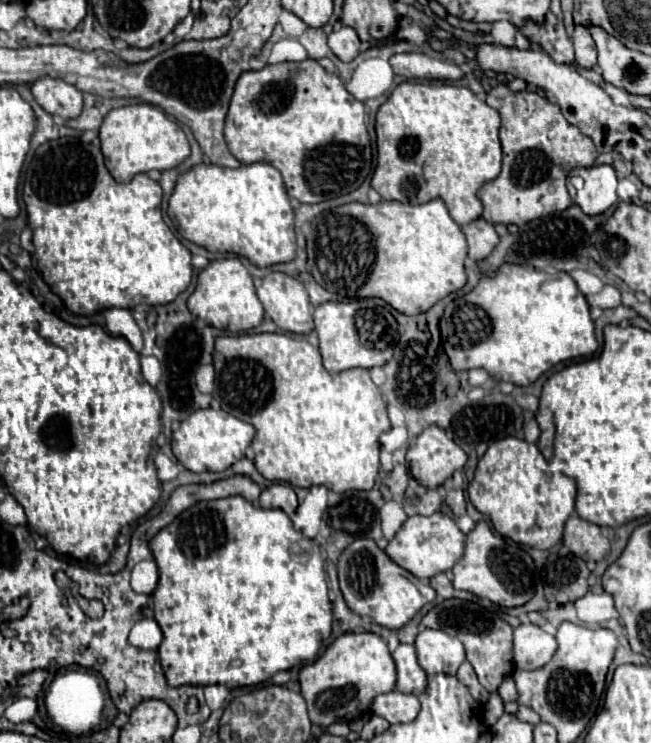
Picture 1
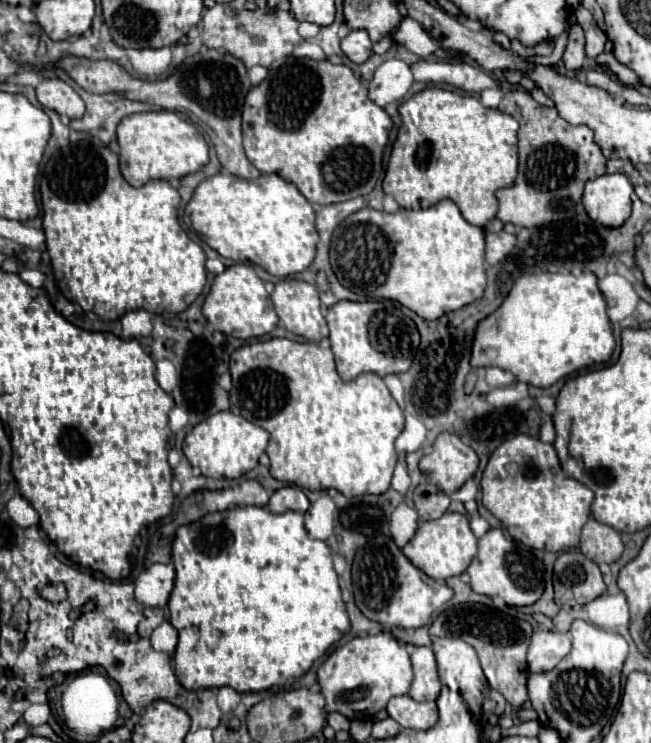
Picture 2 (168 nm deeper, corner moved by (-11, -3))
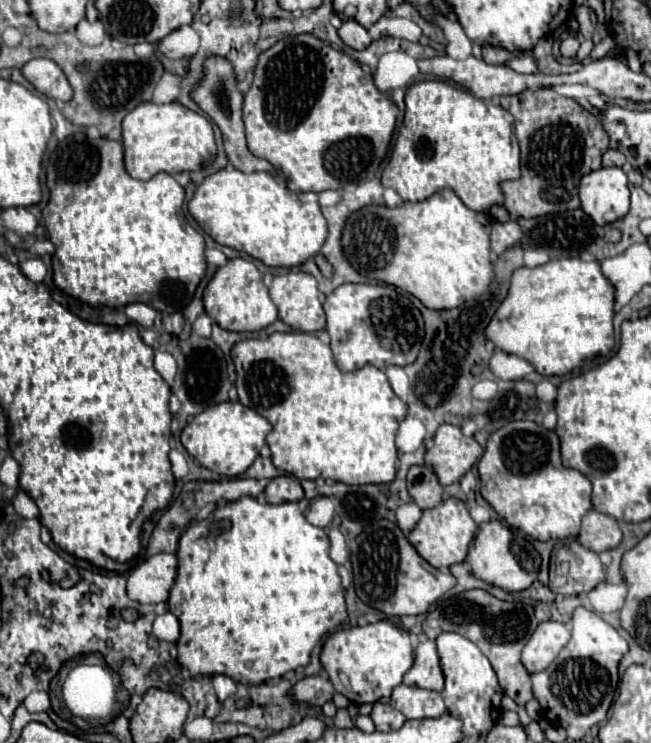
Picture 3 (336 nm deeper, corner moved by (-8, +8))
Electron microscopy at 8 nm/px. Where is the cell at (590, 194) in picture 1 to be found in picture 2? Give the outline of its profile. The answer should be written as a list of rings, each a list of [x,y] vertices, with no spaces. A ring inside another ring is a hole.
[[[623,173],[587,181],[583,205],[587,215],[603,227],[621,227],[631,215],[633,185]]]

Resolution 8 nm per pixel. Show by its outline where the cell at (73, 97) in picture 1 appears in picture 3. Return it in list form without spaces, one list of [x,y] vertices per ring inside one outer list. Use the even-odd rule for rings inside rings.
[[[34,58],[22,68],[24,78],[46,98],[70,102],[72,100],[72,86],[62,72],[62,68],[48,58]]]

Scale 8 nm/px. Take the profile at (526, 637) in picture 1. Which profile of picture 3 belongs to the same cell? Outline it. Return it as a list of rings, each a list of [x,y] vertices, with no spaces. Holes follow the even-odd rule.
[[[554,620],[540,622],[522,650],[524,668],[530,674],[548,668],[548,664],[558,656],[558,652],[564,648],[568,640],[570,640],[570,628],[566,624]]]

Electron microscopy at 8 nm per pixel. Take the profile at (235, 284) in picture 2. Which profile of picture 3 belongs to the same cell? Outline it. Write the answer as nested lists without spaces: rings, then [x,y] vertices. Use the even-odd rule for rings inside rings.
[[[232,258],[216,270],[204,290],[204,308],[220,328],[234,332],[262,330],[278,318],[278,310],[268,296],[268,288],[262,282],[260,270],[246,258]]]

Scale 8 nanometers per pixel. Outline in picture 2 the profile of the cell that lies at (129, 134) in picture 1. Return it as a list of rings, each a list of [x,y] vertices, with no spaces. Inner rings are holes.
[[[147,111],[127,115],[117,127],[117,139],[121,149],[121,173],[133,187],[141,187],[153,179],[181,179],[209,163],[207,141],[191,121],[183,119],[175,111]]]

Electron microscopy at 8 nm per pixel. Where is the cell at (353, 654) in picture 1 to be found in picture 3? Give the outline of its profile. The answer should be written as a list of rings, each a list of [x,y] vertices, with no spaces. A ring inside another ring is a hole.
[[[380,620],[376,624],[354,626],[348,630],[334,632],[322,648],[320,654],[322,668],[328,674],[334,690],[346,696],[352,704],[374,704],[382,696],[390,696],[390,692],[402,682],[404,674],[412,668],[414,650],[410,644],[408,632],[400,630],[388,620]]]

